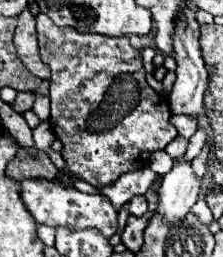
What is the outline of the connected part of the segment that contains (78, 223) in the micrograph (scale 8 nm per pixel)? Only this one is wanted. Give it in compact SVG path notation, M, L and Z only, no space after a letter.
M24 179L22 181L22 201L34 219L48 227L66 227L66 229L100 229L104 237L112 237L118 231L118 211L106 195L80 193L74 187L52 183L46 179Z

